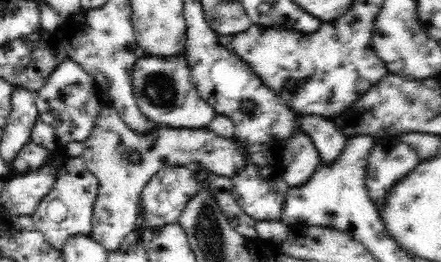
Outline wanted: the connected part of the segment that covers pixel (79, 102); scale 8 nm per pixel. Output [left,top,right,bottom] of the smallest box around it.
[31,58,104,153]

